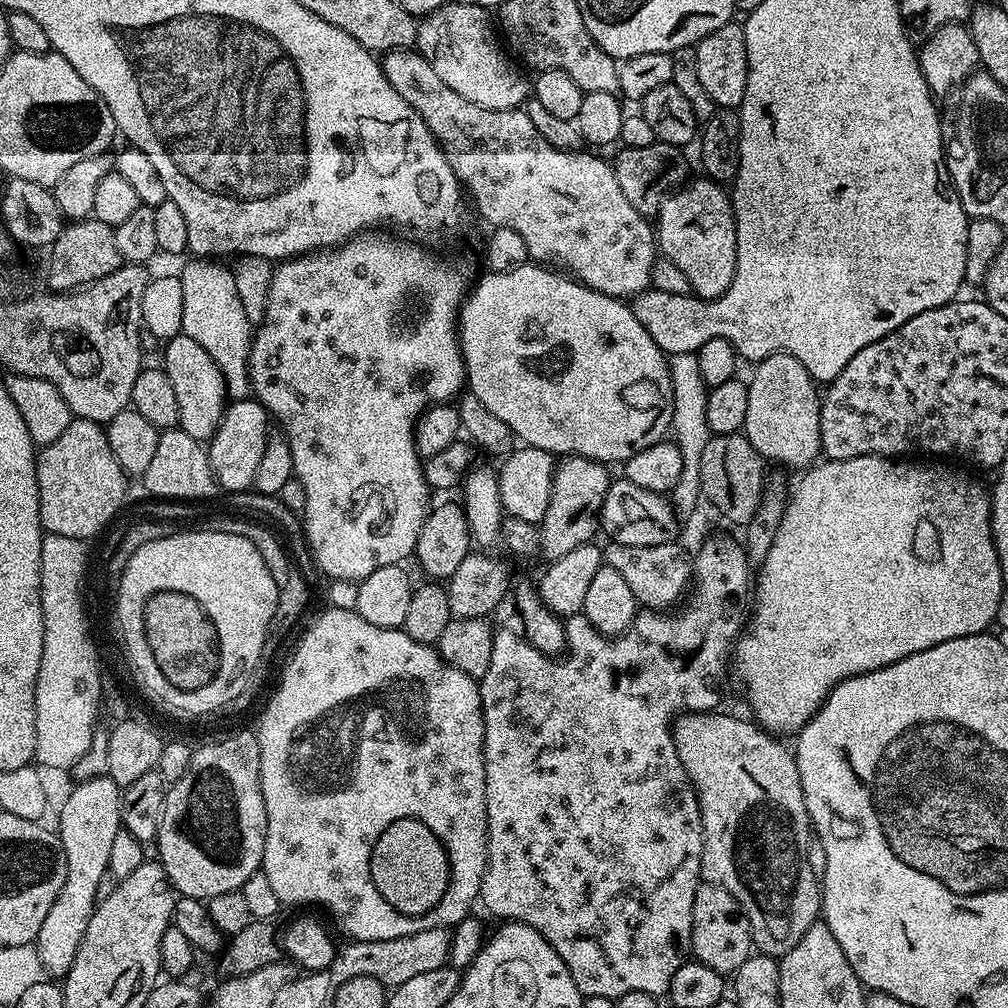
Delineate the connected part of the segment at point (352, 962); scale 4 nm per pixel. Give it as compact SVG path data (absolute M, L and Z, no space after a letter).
M448 928L418 930L418 934L410 934L406 938L390 938L378 942L349 939L348 945L337 951L334 961L340 969L340 976L345 980L354 978L352 972L364 972L364 964L368 964L368 972L372 972L370 978L389 989L394 989L409 978L415 978L417 974L426 974L429 970L445 967L448 964L451 941Z

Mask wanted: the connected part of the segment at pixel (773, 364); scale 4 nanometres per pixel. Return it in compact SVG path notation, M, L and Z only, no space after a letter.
M775 352L773 356L759 361L753 368L756 369L752 372L752 380L747 381L748 409L742 434L750 442L750 446L754 446L754 450L758 450L758 454L764 457L765 461L780 462L785 464L785 466L782 465L785 469L807 469L821 453L821 397L819 389L818 392L816 390L815 380L802 366L802 362L798 361L798 358L785 352Z

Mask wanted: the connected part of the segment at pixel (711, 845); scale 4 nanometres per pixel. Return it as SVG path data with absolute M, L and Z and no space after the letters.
M724 710L710 712L684 712L672 721L672 737L674 746L678 750L678 758L690 778L690 782L696 787L696 797L700 803L700 817L702 818L702 830L704 841L702 842L702 862L700 863L700 878L703 883L722 886L730 894L734 894L736 901L742 906L746 918L752 927L752 943L763 955L782 957L798 942L802 942L802 934L810 930L812 924L817 923L822 912L822 884L818 879L818 872L812 869L808 861L808 836L810 840L810 821L806 802L802 794L802 782L798 774L796 757L793 749L784 744L779 744L773 733L757 726L751 719L743 720L740 716L727 716Z

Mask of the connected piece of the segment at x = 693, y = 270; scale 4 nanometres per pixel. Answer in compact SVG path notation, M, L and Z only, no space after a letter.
M707 178L699 179L689 179L665 196L664 201L660 203L659 212L654 217L654 235L658 245L659 255L665 260L674 262L674 266L678 266L678 270L682 270L682 274L686 274L686 282L690 282L692 292L701 300L717 300L719 296L726 294L726 290L730 290L730 282L734 282L734 270L736 269L736 215L732 212L732 202L729 193L725 189L723 192L720 189L723 187L717 181Z

